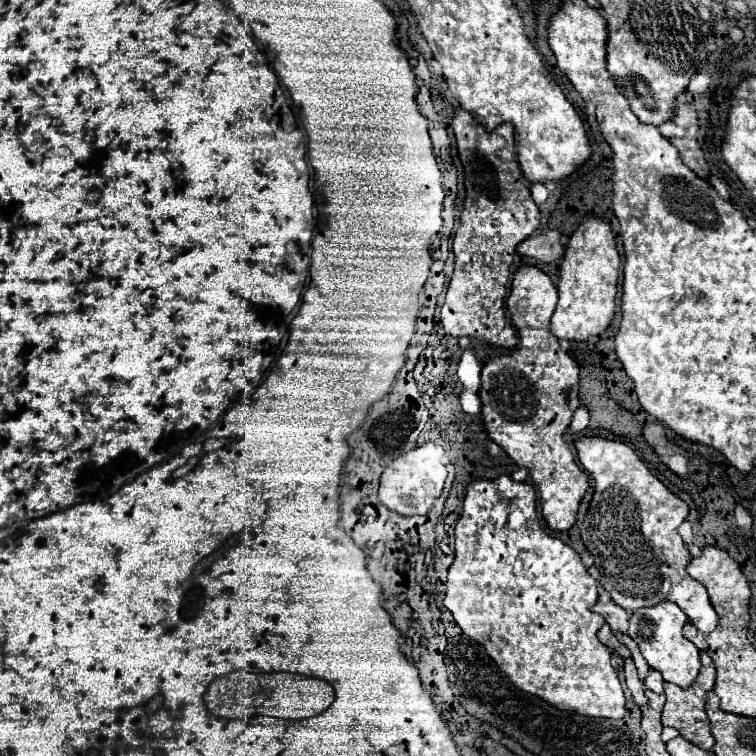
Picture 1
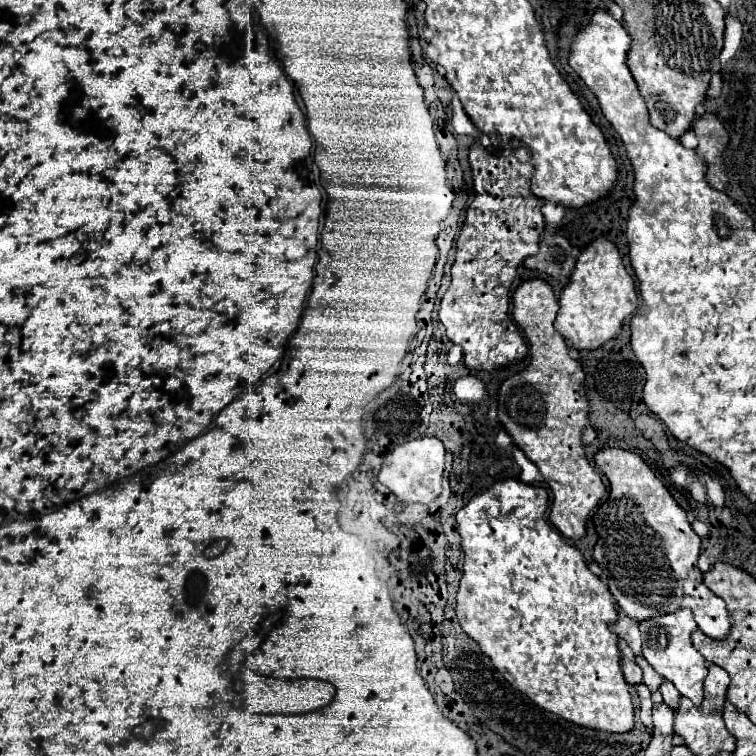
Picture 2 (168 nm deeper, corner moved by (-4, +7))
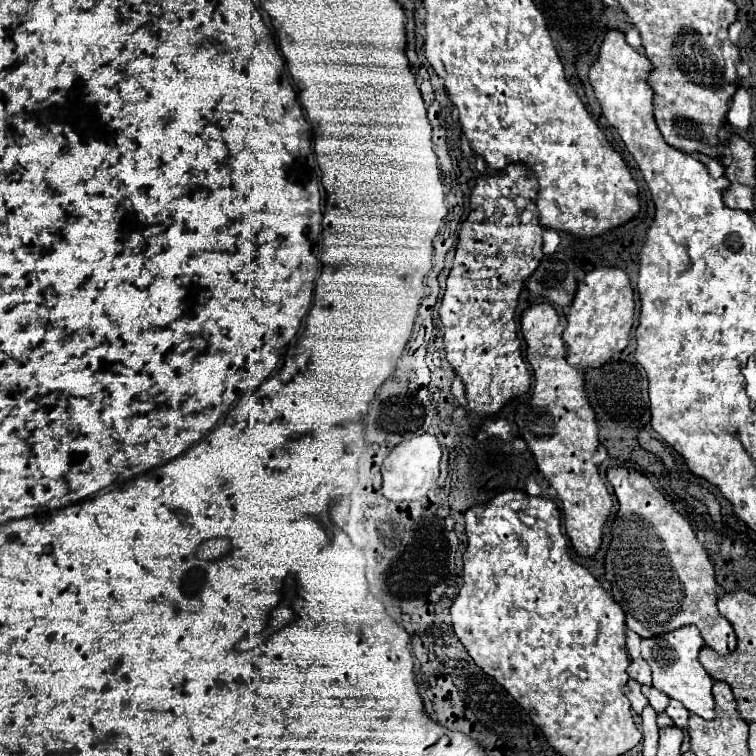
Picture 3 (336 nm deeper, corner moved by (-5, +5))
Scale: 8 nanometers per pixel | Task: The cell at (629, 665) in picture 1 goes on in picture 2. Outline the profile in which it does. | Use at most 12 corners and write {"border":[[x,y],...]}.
{"border":[[646,685],[636,687],[640,721],[652,733],[652,699]]}

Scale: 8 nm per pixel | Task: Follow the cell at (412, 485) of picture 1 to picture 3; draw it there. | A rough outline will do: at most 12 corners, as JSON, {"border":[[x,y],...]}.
{"border":[[433,435],[399,443],[383,461],[383,495],[417,501],[437,487]]}

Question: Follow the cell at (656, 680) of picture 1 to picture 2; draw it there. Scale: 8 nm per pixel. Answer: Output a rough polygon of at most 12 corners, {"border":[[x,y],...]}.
{"border":[[664,681],[660,693],[664,703],[676,711],[680,693],[670,681]]}

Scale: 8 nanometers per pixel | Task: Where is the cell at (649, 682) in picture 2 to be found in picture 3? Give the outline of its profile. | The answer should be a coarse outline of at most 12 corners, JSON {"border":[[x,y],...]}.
{"border":[[647,687],[641,691],[657,713],[665,711],[669,697],[659,689]]}

